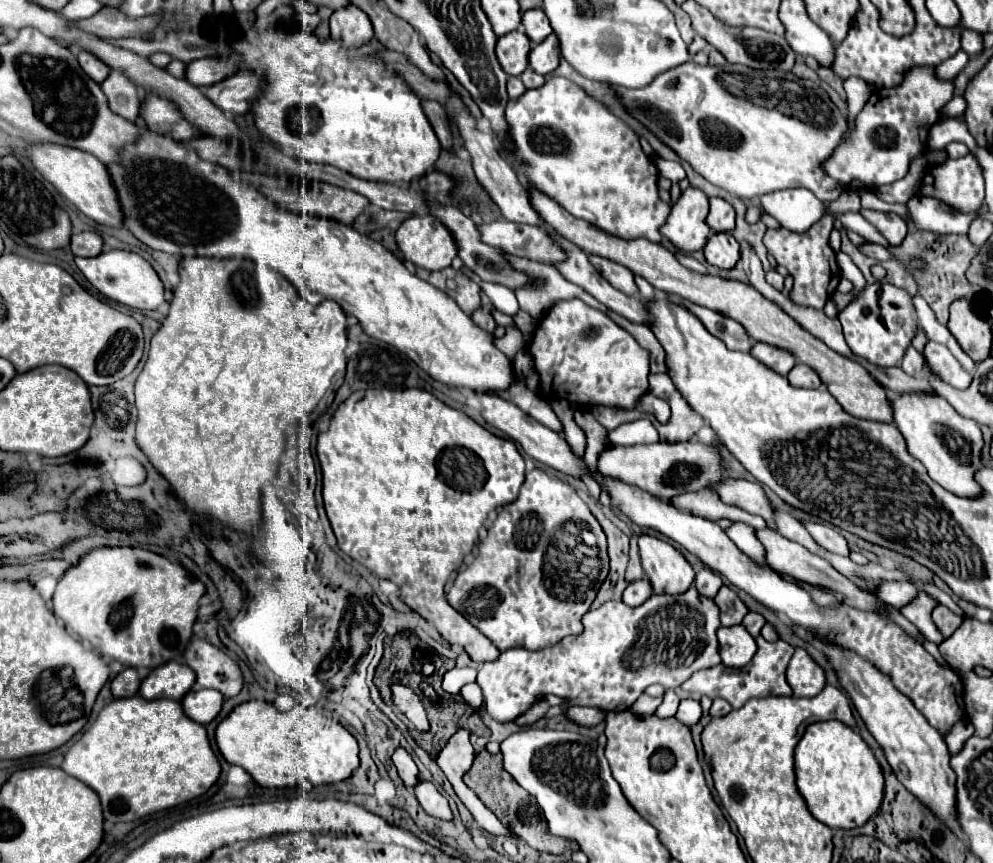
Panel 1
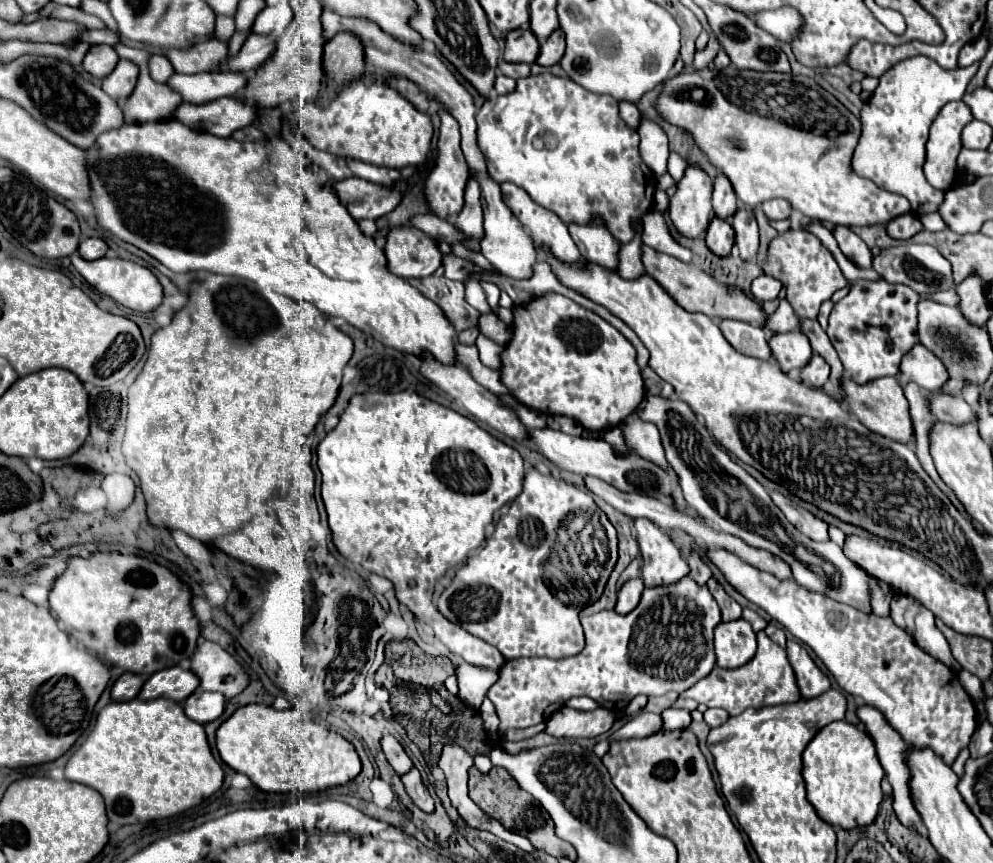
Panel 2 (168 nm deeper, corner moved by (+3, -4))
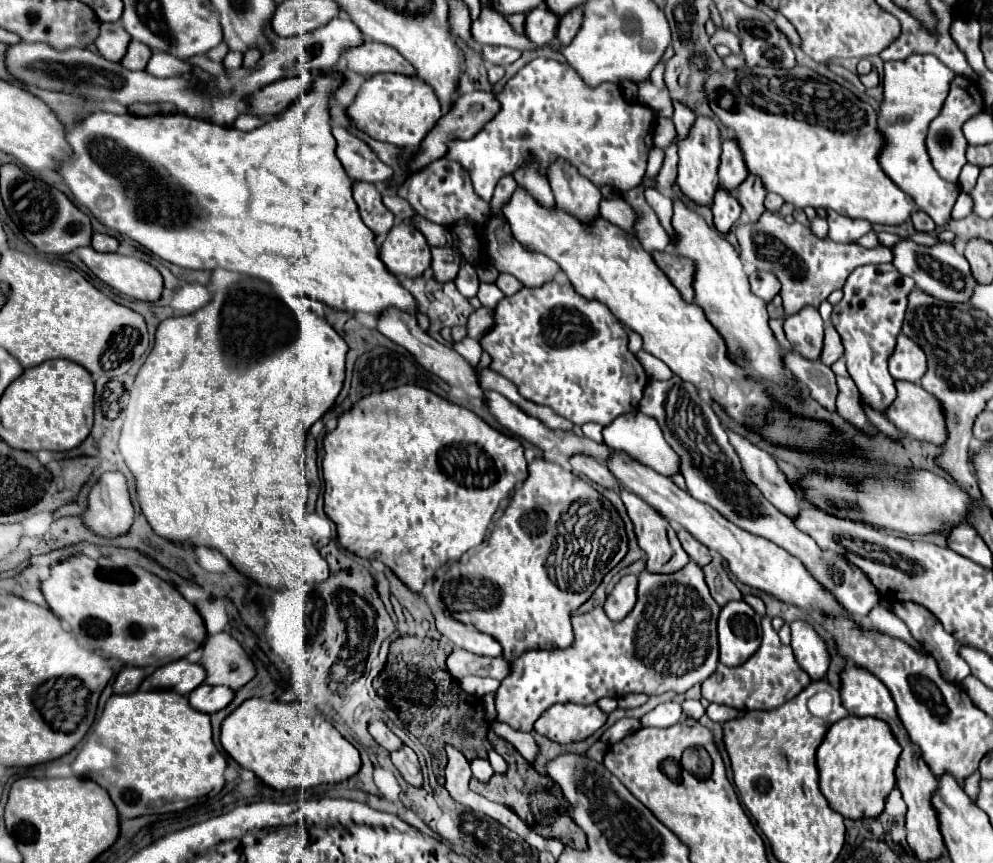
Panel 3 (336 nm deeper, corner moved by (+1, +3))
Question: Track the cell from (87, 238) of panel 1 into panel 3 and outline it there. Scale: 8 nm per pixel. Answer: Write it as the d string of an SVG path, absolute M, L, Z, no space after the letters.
M94 234L90 246L92 246L96 252L116 252L118 240L116 240L114 236L108 236L108 234Z

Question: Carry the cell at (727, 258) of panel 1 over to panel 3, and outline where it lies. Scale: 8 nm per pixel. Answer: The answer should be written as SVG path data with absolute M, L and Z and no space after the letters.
M726 190L716 192L714 204L712 204L712 214L714 214L714 226L720 234L728 234L732 230L732 226L740 218L740 212L742 212L742 208L730 192L726 192Z

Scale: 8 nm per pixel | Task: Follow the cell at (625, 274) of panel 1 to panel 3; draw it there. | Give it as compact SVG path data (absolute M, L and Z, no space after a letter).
M556 162L548 170L548 180L556 198L556 206L584 224L592 224L600 214L602 192L580 176L574 166L566 162Z

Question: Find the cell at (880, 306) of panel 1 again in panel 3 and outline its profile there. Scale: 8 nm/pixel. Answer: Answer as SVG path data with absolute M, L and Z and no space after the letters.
M890 264L860 266L844 284L844 298L832 310L832 324L844 342L844 358L850 378L858 386L866 404L884 412L896 398L894 378L888 372L888 358L896 348L896 338L902 332L908 294L914 290L912 278L900 274Z

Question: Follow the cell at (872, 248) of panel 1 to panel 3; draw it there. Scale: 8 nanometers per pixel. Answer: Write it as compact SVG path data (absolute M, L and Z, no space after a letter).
M900 240L898 244L892 246L892 254L894 254L892 264L896 266L896 270L900 270L900 274L904 276L914 278L920 290L946 302L968 302L976 282L970 274L968 260L962 254L958 254L958 250L952 244L922 246L916 244L914 240Z

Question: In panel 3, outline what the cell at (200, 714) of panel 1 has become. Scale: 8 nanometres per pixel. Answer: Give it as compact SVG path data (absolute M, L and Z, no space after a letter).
M202 684L188 694L190 706L206 714L226 708L232 698L234 698L234 692L228 690L226 686L208 686L208 684Z

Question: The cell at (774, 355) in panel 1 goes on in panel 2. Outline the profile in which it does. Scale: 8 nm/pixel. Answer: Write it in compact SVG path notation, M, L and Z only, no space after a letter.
M802 331L778 333L778 335L772 335L768 341L770 341L774 359L778 361L780 369L784 371L790 371L796 367L802 369L808 365L812 357L812 345Z

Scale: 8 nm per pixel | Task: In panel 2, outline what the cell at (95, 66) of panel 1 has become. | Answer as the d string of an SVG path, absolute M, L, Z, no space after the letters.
M90 45L84 61L82 61L82 67L94 75L94 77L108 77L112 73L112 69L116 67L118 63L118 53L114 51L112 45Z

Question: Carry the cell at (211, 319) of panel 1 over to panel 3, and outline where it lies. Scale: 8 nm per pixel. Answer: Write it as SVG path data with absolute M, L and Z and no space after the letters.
M244 278L234 282L234 286L226 290L226 294L216 292L206 306L202 306L200 310L188 316L164 320L156 330L154 348L148 354L142 368L138 370L134 386L130 388L130 402L126 406L126 418L124 418L124 426L122 426L122 434L118 442L122 458L136 478L138 502L152 530L172 542L216 548L242 574L270 588L282 588L284 578L288 576L298 576L302 580L312 580L312 582L326 580L328 564L320 556L312 540L306 534L296 530L290 518L290 508L294 506L294 502L300 498L300 494L306 488L306 480L300 466L300 458L304 454L304 438L308 430L312 428L312 424L318 422L324 416L324 412L336 402L336 396L342 390L342 382L346 374L346 354L348 354L348 344L332 328L330 322L326 322L322 316L316 316L310 306L304 306L302 310L292 310L272 290L270 284L256 278Z

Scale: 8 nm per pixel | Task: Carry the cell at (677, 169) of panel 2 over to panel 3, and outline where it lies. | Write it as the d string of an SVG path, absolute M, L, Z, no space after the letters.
M674 102L674 118L672 118L672 120L674 120L674 126L676 126L678 140L684 140L684 138L688 136L688 130L692 128L692 122L694 122L696 118L694 118L694 114L692 114L686 106Z

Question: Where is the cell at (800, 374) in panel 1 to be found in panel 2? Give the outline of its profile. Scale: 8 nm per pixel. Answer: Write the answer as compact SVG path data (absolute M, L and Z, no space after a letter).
M814 353L810 363L802 369L800 381L806 385L812 385L812 387L822 387L828 381L828 375L830 375L830 365L826 363L826 359L822 355Z

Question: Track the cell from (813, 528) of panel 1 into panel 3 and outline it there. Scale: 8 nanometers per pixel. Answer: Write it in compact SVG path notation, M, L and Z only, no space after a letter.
M728 432L728 438L742 460L748 480L756 484L756 488L768 498L768 502L772 502L780 512L794 520L796 514L800 514L798 496L788 484L786 474L778 468L776 460L734 432Z

